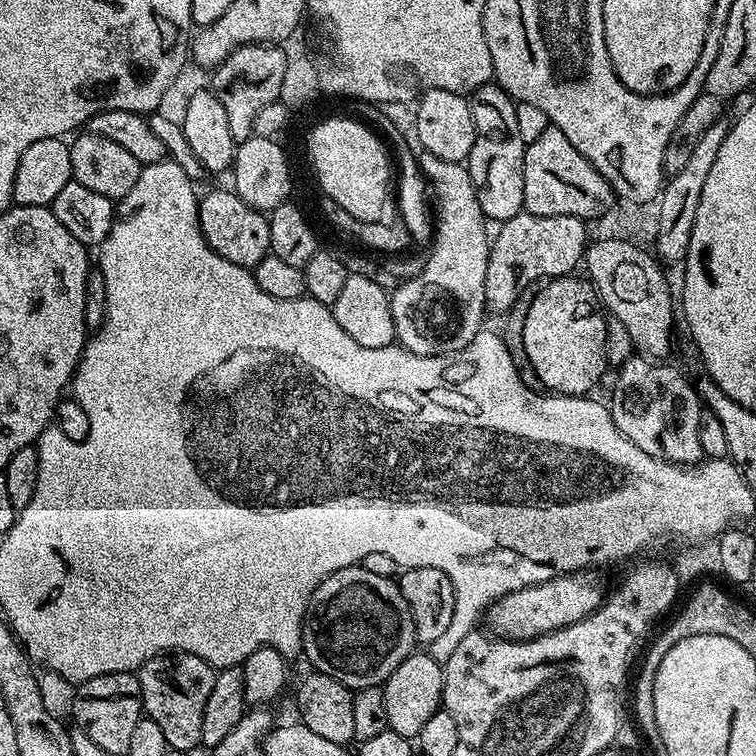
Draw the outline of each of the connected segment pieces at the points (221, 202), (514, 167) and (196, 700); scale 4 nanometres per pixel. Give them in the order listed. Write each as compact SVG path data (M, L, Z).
M216 188L199 197L200 201L200 233L206 242L222 258L234 262L234 266L254 270L262 258L266 258L272 251L270 242L270 226L268 216L251 208L235 190L228 192L224 188Z
M489 82L471 93L472 117L476 127L474 146L470 150L466 167L489 221L503 222L524 211L524 150L522 134L518 134L517 101L499 84Z
M189 652L155 656L139 668L140 700L146 715L162 726L169 748L188 754L201 747L202 714L206 714L206 698L214 690L216 674L217 669Z

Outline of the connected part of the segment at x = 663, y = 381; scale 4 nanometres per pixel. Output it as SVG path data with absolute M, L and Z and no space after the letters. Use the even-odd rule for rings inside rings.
M633 354L625 364L619 365L620 377L616 380L616 389L612 392L612 400L610 399L614 426L618 426L618 430L622 430L622 434L626 434L630 442L638 446L638 450L646 450L646 454L659 460L691 466L705 459L702 442L698 442L702 397L694 384L691 384L678 369L664 363L668 362Z

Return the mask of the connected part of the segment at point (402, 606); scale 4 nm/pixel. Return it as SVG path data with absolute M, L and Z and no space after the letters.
M359 566L343 568L330 574L314 590L308 603L308 613L304 615L303 655L308 655L311 667L326 674L347 688L375 688L402 666L407 656L417 647L414 618L410 618L410 606L402 598L399 583L393 578L382 578L379 574L370 574L370 570Z

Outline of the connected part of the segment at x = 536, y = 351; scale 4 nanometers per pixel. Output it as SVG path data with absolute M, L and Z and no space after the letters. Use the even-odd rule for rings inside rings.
M573 274L549 279L534 298L530 314L526 314L524 327L524 345L530 354L531 364L538 370L538 378L542 378L549 393L562 396L583 396L591 393L591 388L603 378L604 371L609 371L610 368L606 354L608 320L603 311L596 312L598 297L591 283L584 278L579 280L578 277L579 275Z

